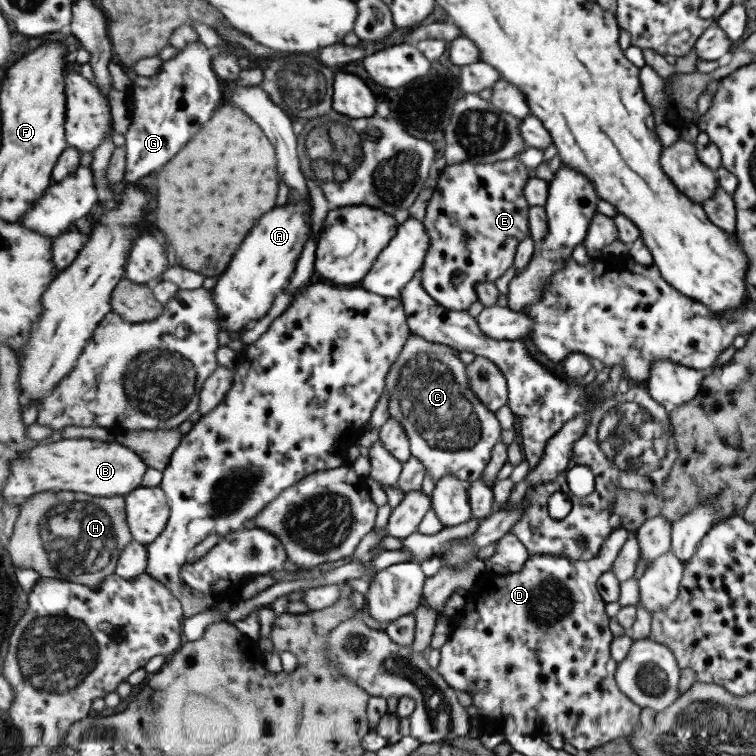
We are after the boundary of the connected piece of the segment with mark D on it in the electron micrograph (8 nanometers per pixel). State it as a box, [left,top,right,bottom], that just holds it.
[438,527,642,750]

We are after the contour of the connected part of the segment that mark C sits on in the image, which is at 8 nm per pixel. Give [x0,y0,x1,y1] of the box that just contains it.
[386,334,502,484]

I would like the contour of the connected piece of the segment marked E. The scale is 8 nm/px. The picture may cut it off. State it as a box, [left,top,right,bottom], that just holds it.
[421,159,533,311]

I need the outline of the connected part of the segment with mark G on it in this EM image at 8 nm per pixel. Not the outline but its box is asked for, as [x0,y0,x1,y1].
[124,41,224,183]

